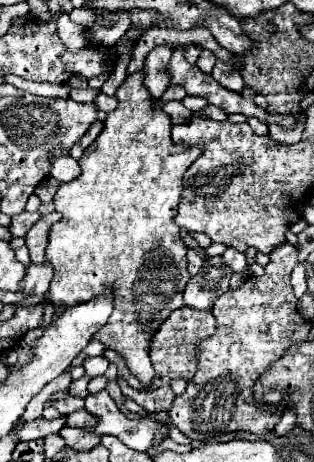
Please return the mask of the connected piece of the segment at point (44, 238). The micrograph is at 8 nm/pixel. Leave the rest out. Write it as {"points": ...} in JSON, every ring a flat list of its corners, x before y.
{"points":[[50,213,50,215,42,217,42,219,28,231,28,235,26,235,26,245,28,245,28,249,30,249,30,259,32,259,34,265,36,265,36,263,40,263,40,265,46,263,44,251,46,251,46,245,48,245,48,233,50,233,52,223,56,223,60,217,62,217,60,213]]}

